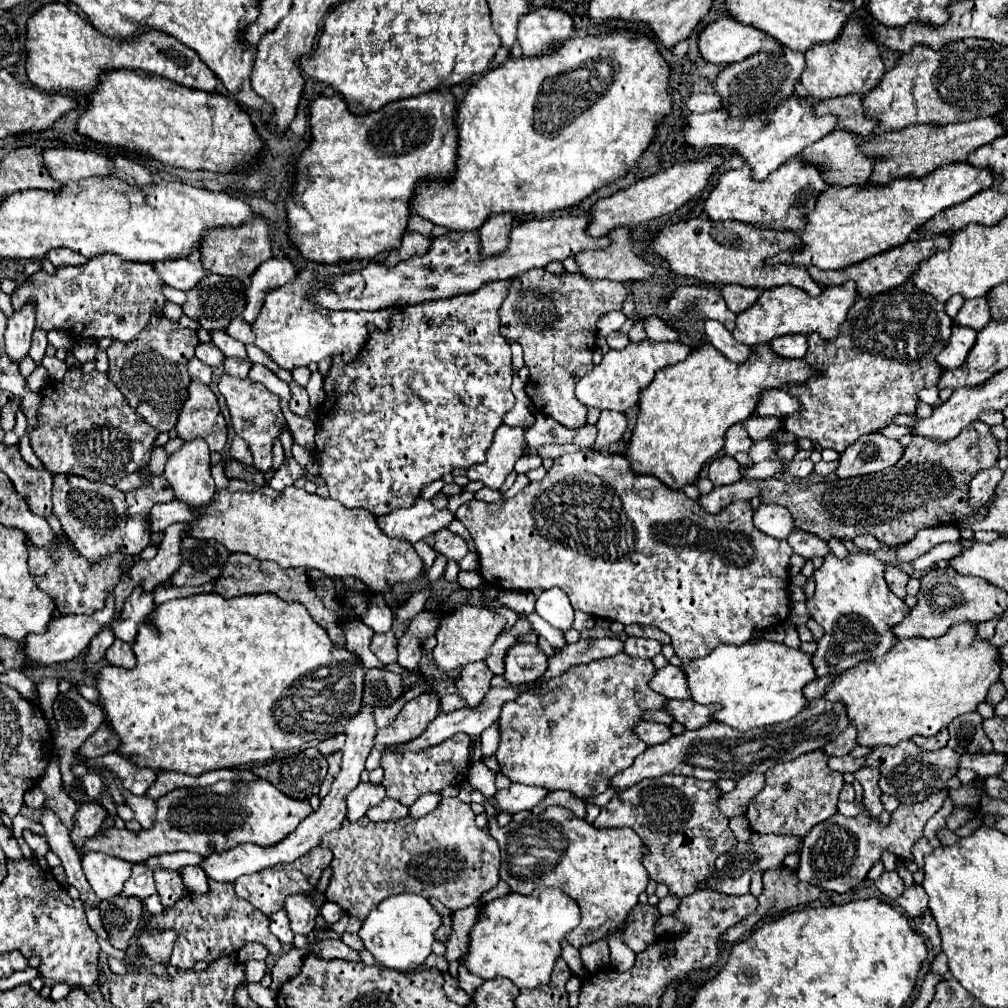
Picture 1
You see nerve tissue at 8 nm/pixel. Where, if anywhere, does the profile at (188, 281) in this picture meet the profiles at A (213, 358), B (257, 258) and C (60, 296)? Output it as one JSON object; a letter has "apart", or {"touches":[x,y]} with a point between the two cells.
{"A":"apart","B":{"touches":[201,260]},"C":{"touches":[156,273]}}

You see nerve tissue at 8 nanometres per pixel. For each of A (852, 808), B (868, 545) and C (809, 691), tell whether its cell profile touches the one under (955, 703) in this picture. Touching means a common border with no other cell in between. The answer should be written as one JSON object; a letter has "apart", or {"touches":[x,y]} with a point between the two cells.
{"A":"apart","B":"apart","C":{"touches":[829,685]}}

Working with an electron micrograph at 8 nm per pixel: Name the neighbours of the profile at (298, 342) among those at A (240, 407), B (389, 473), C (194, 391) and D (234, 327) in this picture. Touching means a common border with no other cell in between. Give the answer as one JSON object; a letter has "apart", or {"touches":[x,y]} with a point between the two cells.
{"A":"apart","B":{"touches":[366,339]},"C":"apart","D":{"touches":[254,334]}}

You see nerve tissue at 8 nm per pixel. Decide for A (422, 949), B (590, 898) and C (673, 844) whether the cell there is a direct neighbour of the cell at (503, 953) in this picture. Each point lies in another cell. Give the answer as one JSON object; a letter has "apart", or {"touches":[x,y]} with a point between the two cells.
{"A":"apart","B":{"touches":[563,893]},"C":"apart"}

